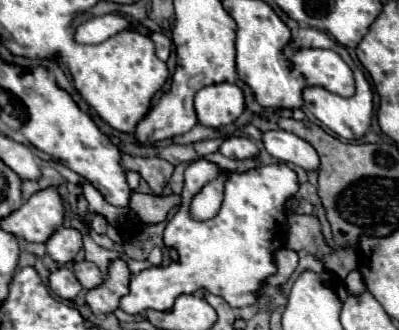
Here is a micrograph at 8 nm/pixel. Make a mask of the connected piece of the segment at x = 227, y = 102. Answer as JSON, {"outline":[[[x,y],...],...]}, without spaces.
{"outline":[[[213,84],[195,94],[195,112],[199,124],[223,128],[233,124],[245,110],[243,92],[237,84]]]}

